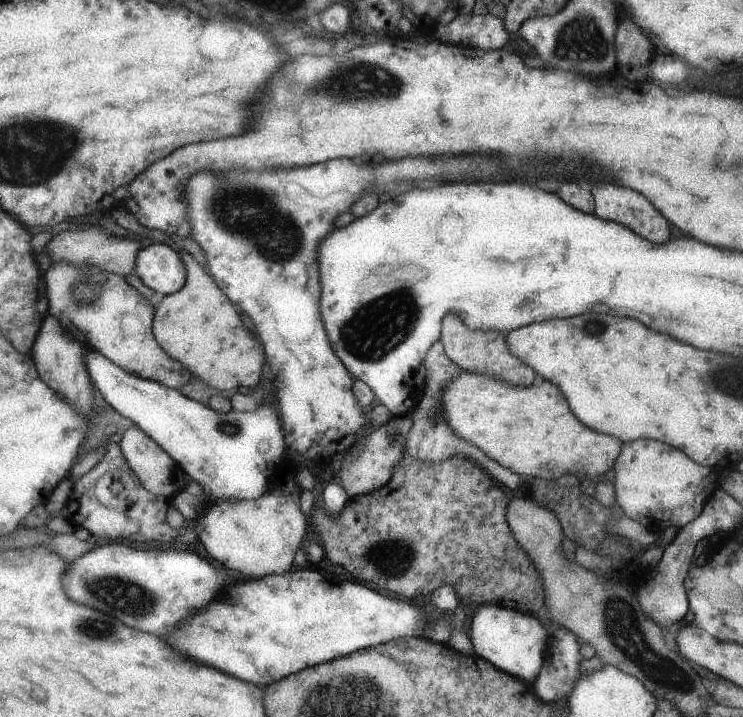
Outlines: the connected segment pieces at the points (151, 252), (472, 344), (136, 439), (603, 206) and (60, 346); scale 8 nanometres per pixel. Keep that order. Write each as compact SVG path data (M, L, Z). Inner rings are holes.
M145 241L132 271L150 290L163 296L179 290L185 282L185 265L173 248Z
M447 312L445 320L440 323L440 341L444 345L445 354L466 373L482 374L513 386L529 386L535 380L535 372L519 358L508 353L502 332L470 329L457 314Z
M130 426L125 432L122 432L117 441L121 450L124 451L124 458L125 462L129 464L129 471L137 476L140 484L151 494L159 494L163 498L172 498L191 484L192 479L186 476L180 465L160 446L157 446L157 443L153 442L153 439L149 438L140 427Z
M597 184L589 189L594 202L593 215L597 215L597 218L628 227L637 236L641 236L653 244L663 244L669 240L669 222L653 208L653 204L645 196L641 196L633 190L627 190L627 188L611 186L611 184Z
M47 315L44 318L29 356L35 358L40 377L45 382L49 382L49 386L53 386L53 390L57 390L57 394L65 394L65 398L69 398L71 408L81 406L81 408L77 408L77 412L81 416L87 416L91 412L94 384L89 380L89 374L87 374L87 368L85 368L85 362L83 362L81 344L53 316Z

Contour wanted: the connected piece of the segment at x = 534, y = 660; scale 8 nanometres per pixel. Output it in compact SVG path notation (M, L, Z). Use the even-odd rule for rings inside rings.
M495 603L487 604L473 616L468 637L474 654L479 654L479 658L487 660L491 666L497 666L497 670L523 682L534 682L544 664L547 634L533 616L496 606Z

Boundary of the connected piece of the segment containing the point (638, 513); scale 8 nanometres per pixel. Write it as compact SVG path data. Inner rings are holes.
M657 440L625 442L625 450L620 450L620 456L616 458L612 467L614 470L614 501L617 502L623 514L653 532L669 532L669 534L673 534L671 528L681 528L683 524L691 522L701 512L701 509L707 504L709 496L714 493L715 478L717 478L717 474L711 468L691 462L679 450L675 450L663 442L657 442Z

